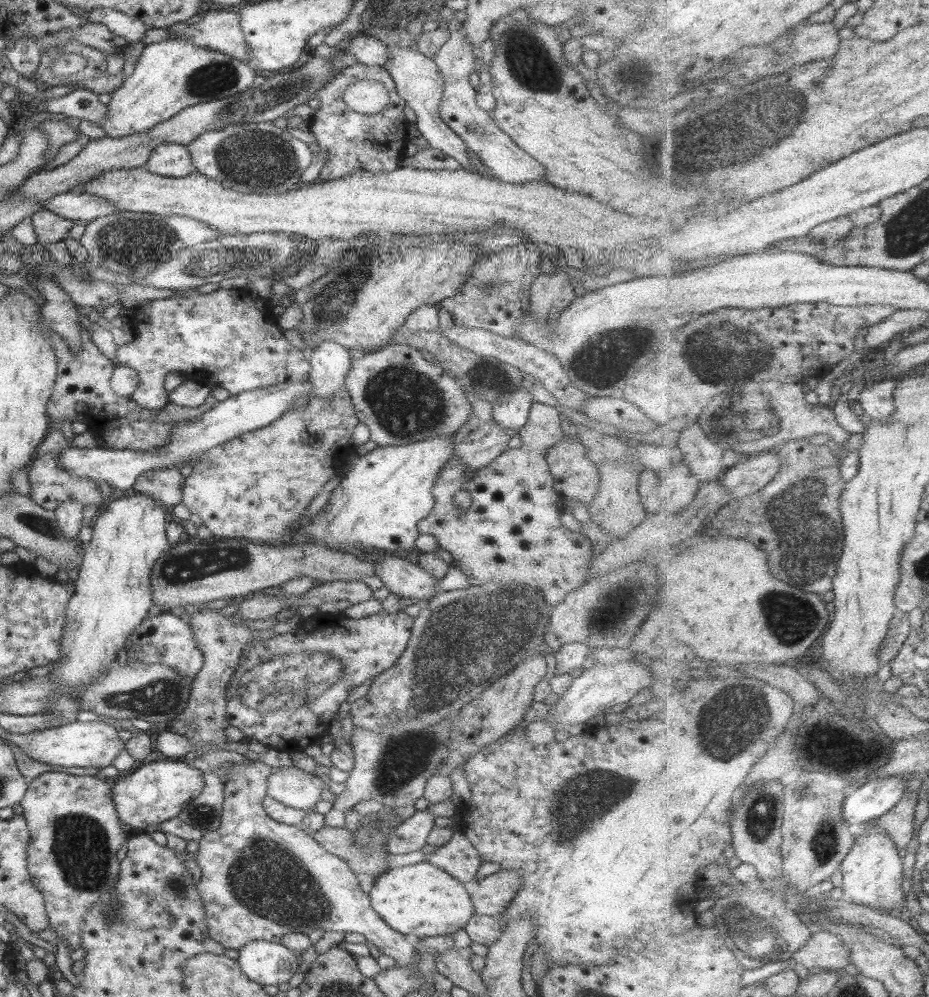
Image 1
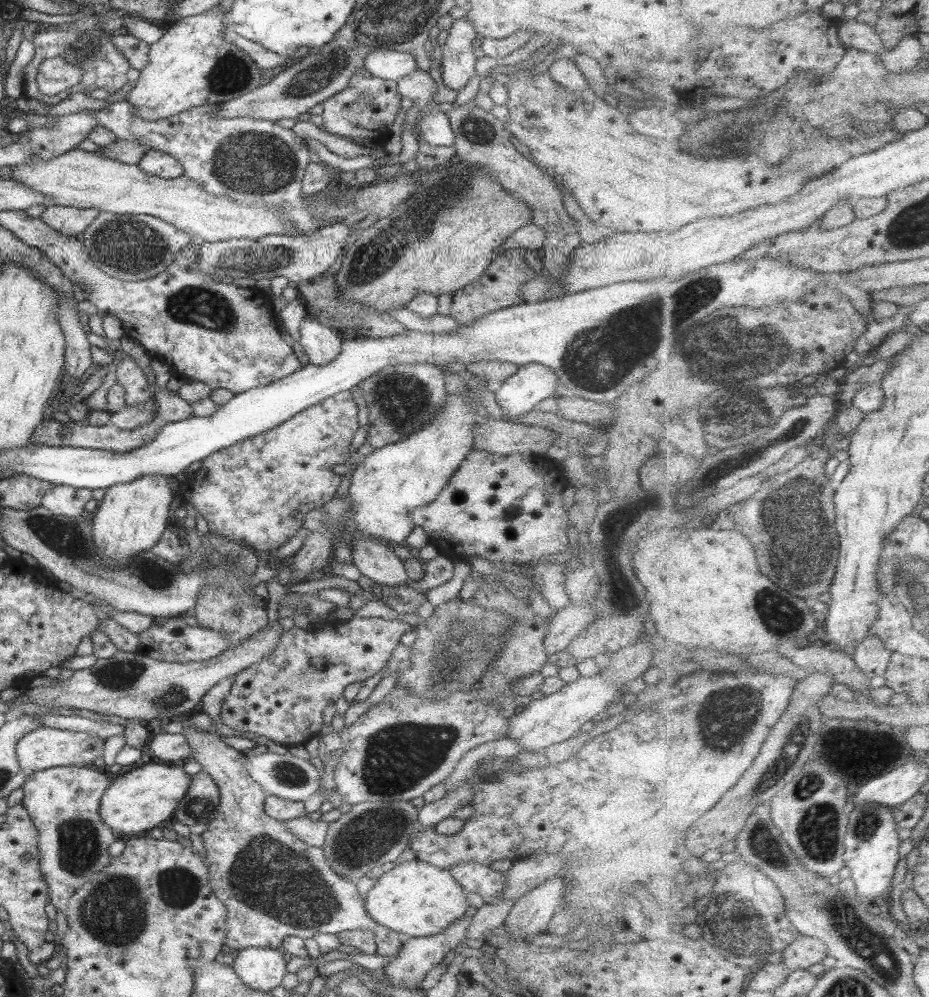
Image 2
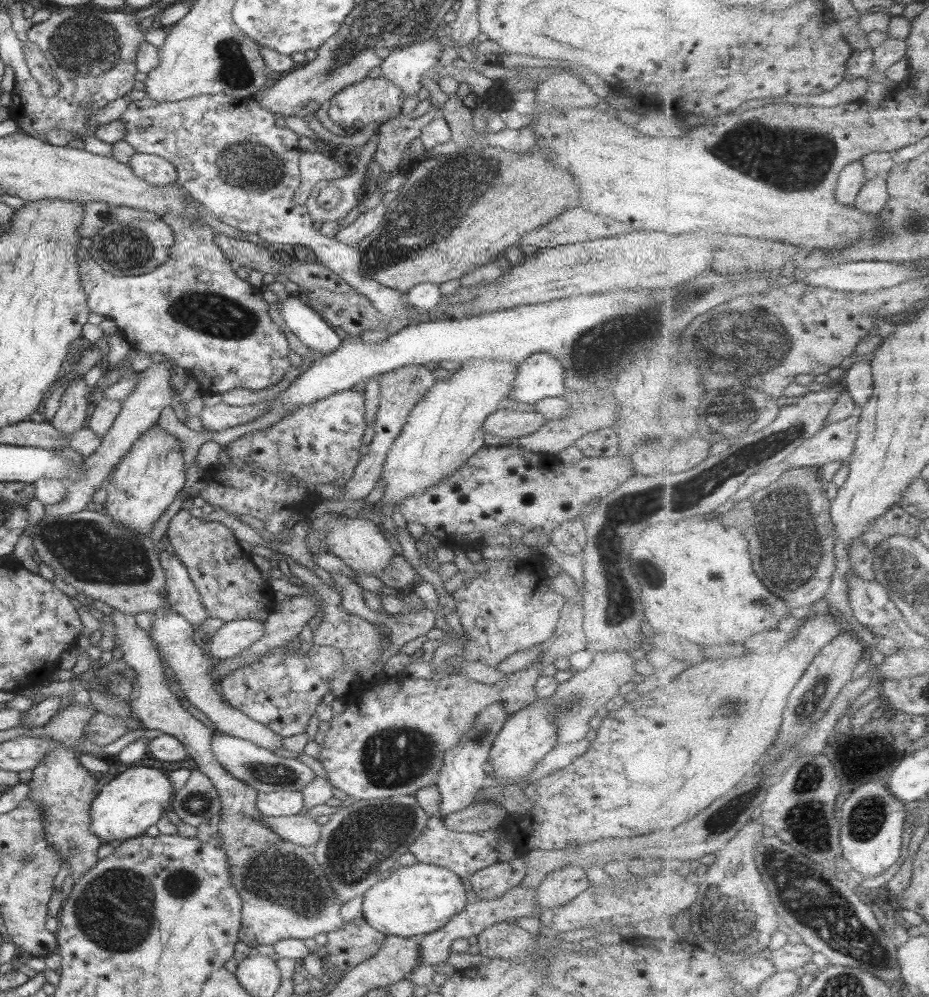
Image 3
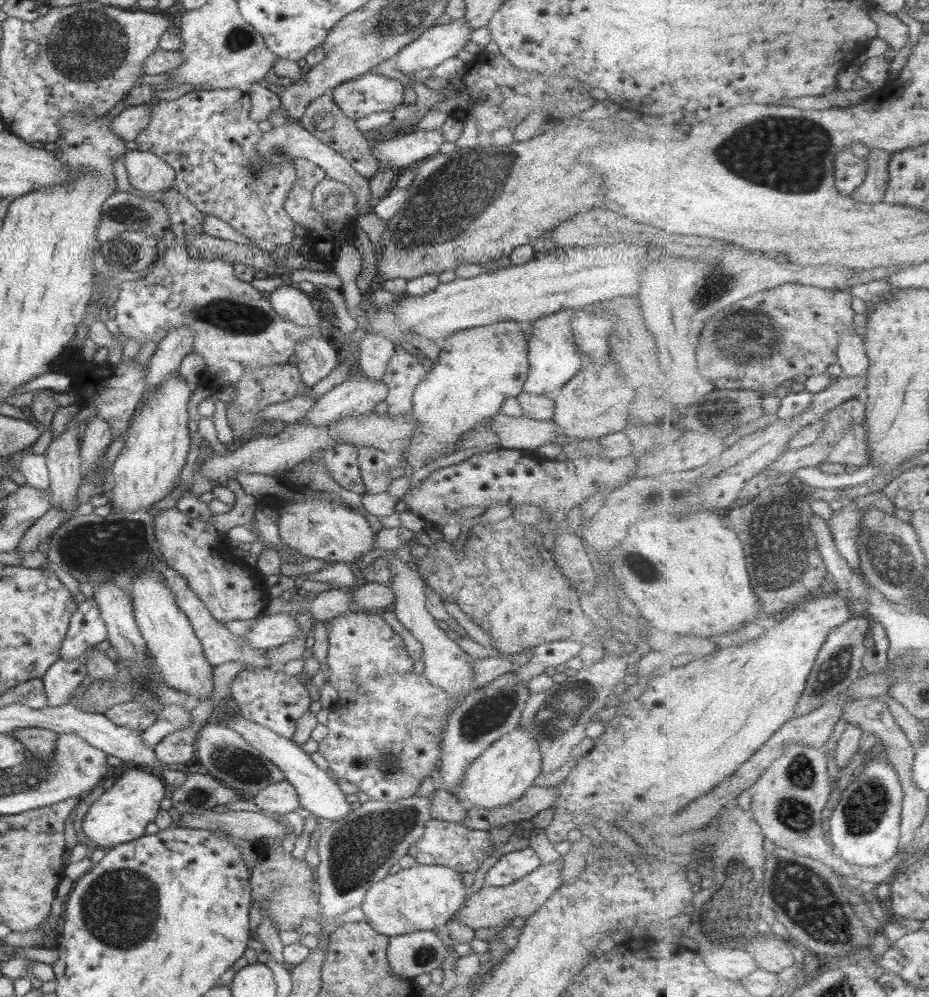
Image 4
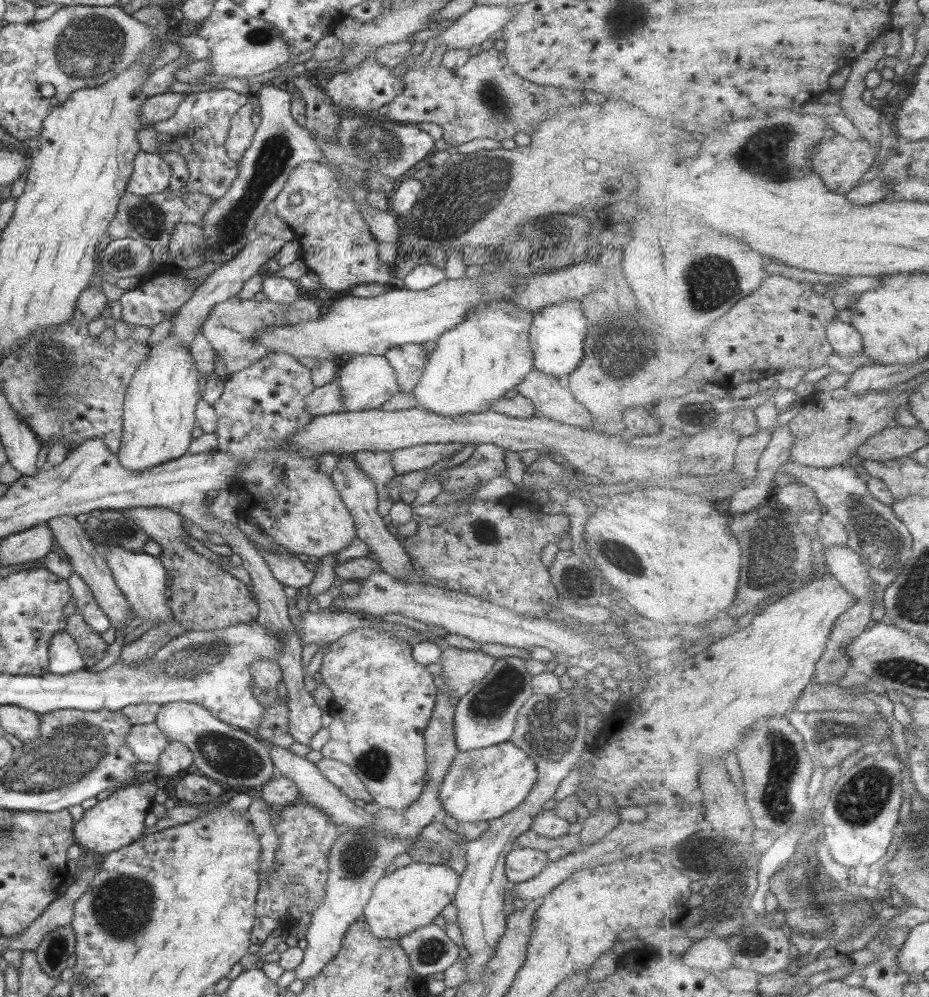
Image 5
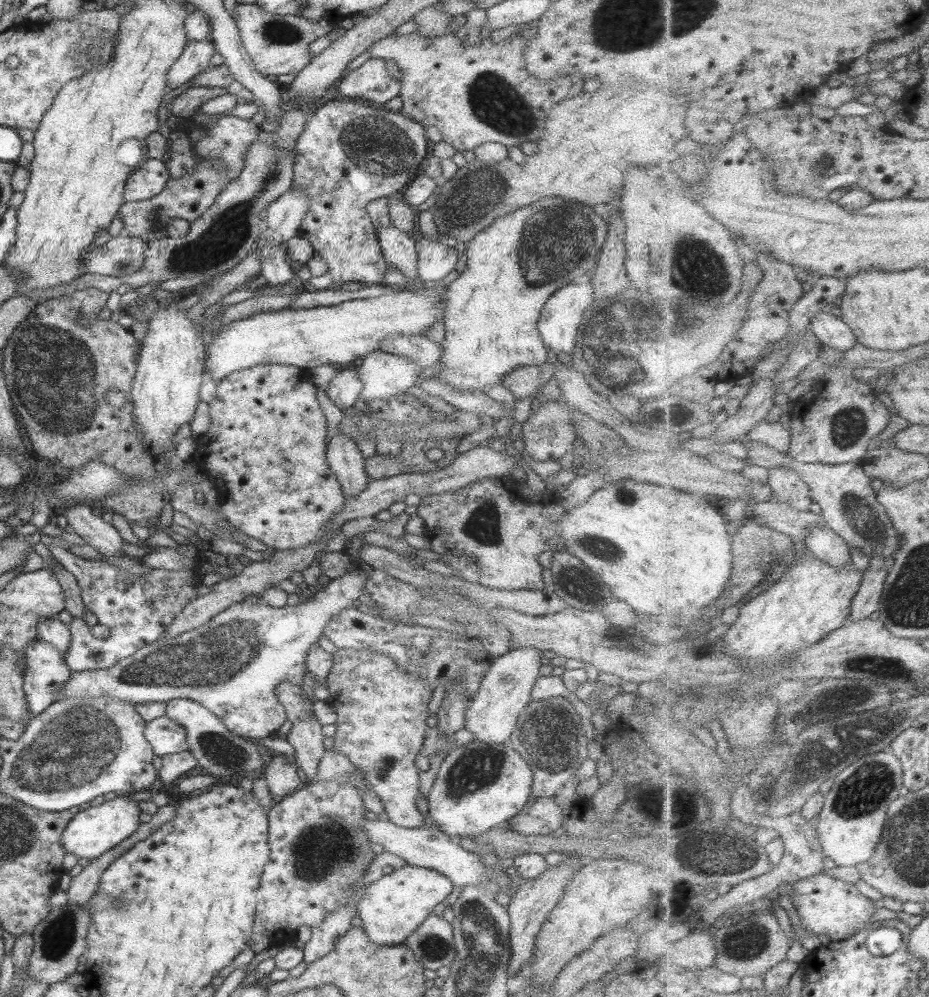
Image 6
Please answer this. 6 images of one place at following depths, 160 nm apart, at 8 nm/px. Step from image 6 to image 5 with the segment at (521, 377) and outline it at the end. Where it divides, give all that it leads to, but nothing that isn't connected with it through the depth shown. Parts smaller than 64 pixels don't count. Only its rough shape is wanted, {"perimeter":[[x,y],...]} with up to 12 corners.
{"perimeter":[[531,369],[513,393],[537,415],[595,430],[561,378]]}

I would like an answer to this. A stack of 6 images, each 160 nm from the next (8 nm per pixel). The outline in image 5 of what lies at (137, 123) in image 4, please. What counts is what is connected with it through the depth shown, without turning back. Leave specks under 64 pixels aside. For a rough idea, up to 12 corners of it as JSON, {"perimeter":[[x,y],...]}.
{"perimeter":[[186,94],[151,96],[139,109],[141,124],[171,118]]}

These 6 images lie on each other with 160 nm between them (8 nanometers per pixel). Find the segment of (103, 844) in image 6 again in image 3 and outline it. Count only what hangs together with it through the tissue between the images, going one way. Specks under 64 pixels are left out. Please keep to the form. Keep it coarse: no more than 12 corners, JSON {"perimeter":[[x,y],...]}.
{"perimeter":[[130,766],[90,802],[103,843],[144,834],[175,791],[151,766]]}

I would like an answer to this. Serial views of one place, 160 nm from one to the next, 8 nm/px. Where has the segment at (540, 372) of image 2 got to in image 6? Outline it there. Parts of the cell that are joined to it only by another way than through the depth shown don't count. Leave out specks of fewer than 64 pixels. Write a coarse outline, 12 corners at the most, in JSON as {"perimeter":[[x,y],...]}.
{"perimeter":[[587,279],[558,288],[536,327],[553,354],[572,356],[583,311]]}

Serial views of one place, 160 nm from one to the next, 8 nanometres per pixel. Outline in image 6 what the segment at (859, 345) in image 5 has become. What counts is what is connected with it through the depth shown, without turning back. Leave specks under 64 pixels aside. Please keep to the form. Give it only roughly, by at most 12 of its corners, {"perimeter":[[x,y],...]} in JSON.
{"perimeter":[[818,312],[811,331],[843,352],[858,343],[854,330],[831,313]]}

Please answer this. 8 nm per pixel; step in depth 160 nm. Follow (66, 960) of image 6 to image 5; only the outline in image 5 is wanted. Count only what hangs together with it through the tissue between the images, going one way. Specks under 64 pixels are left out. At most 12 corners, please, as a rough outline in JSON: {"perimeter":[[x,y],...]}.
{"perimeter":[[70,924],[48,930],[33,950],[41,970],[58,977],[75,952]]}

